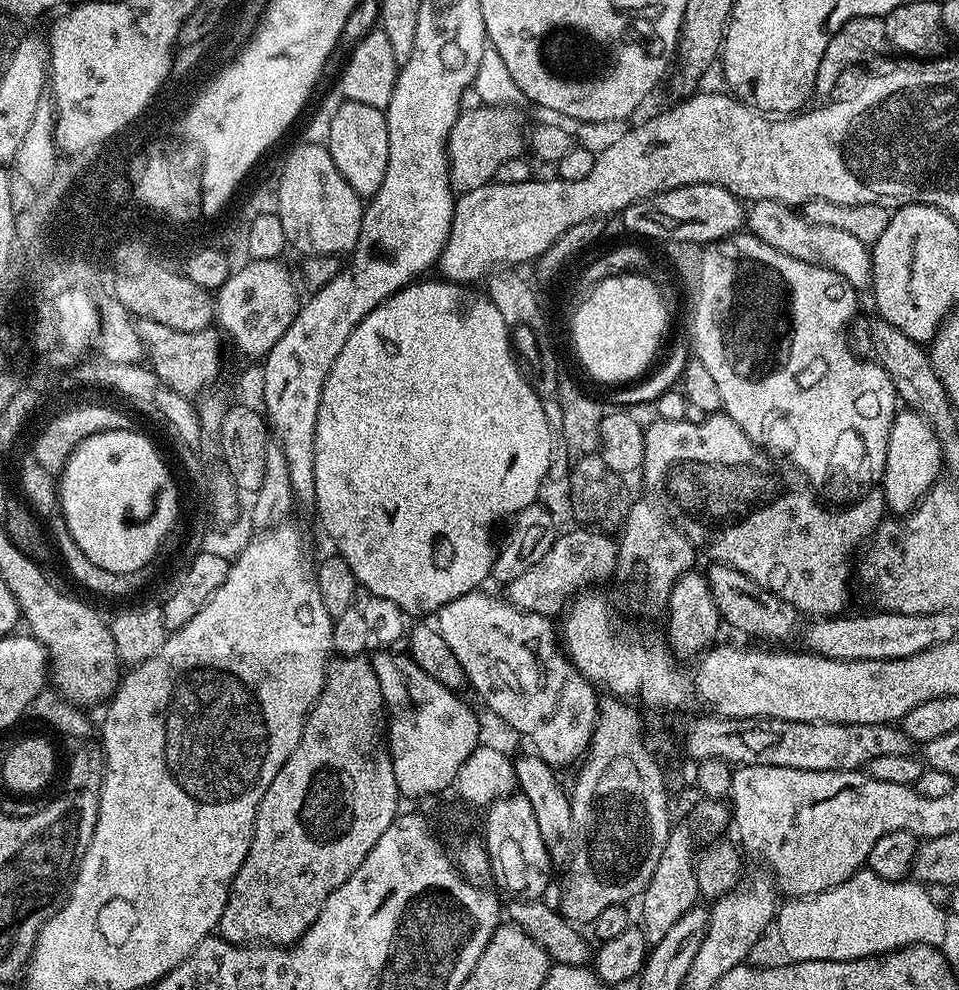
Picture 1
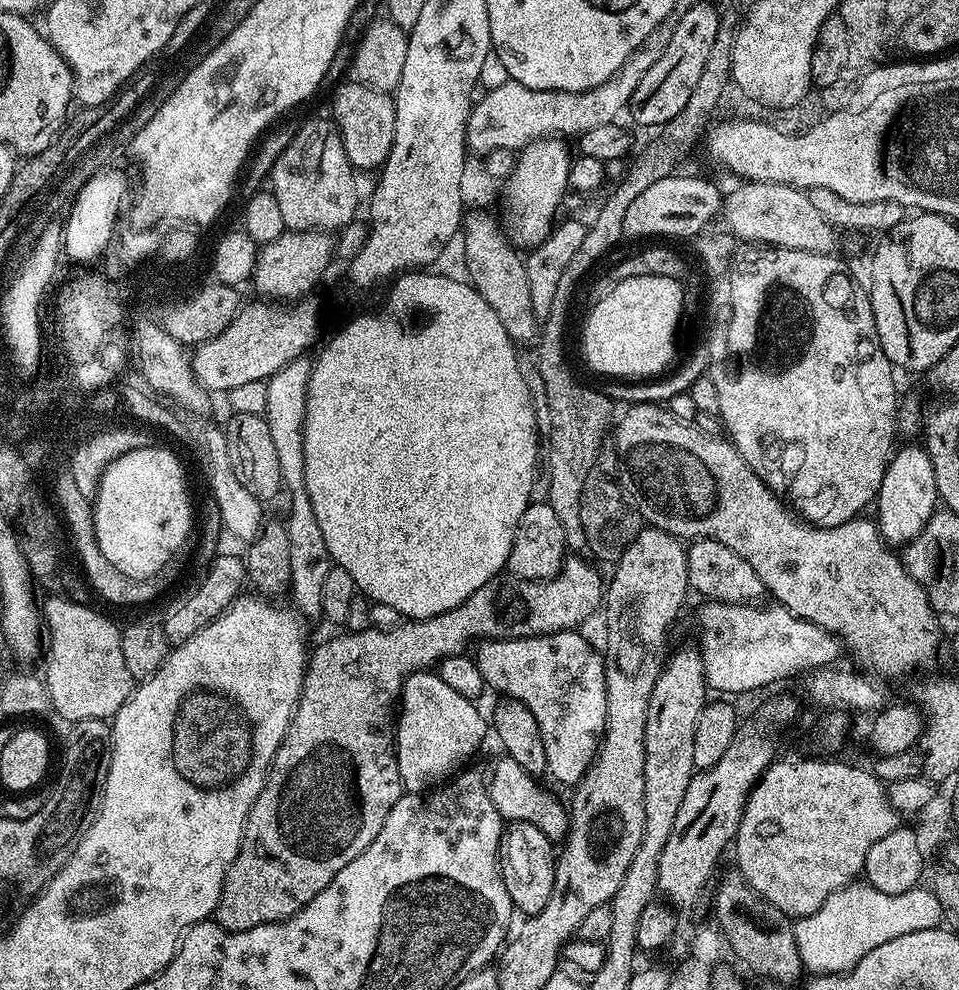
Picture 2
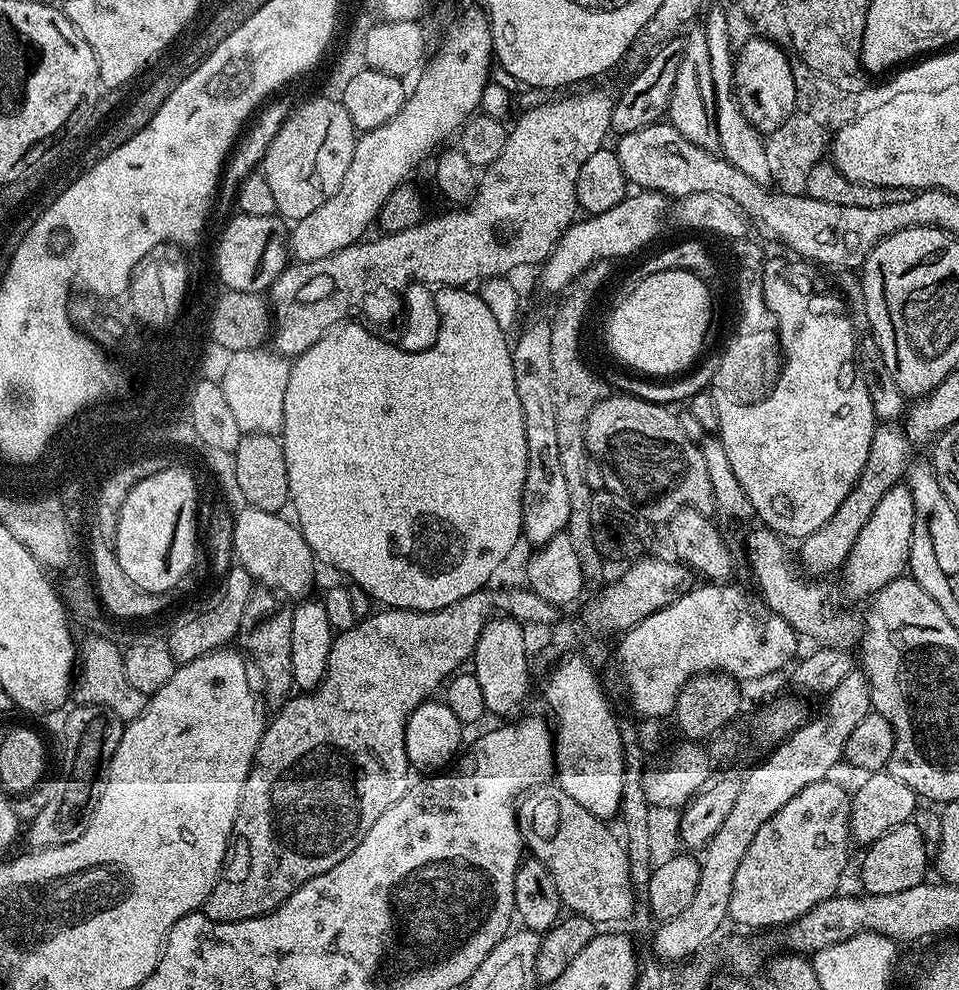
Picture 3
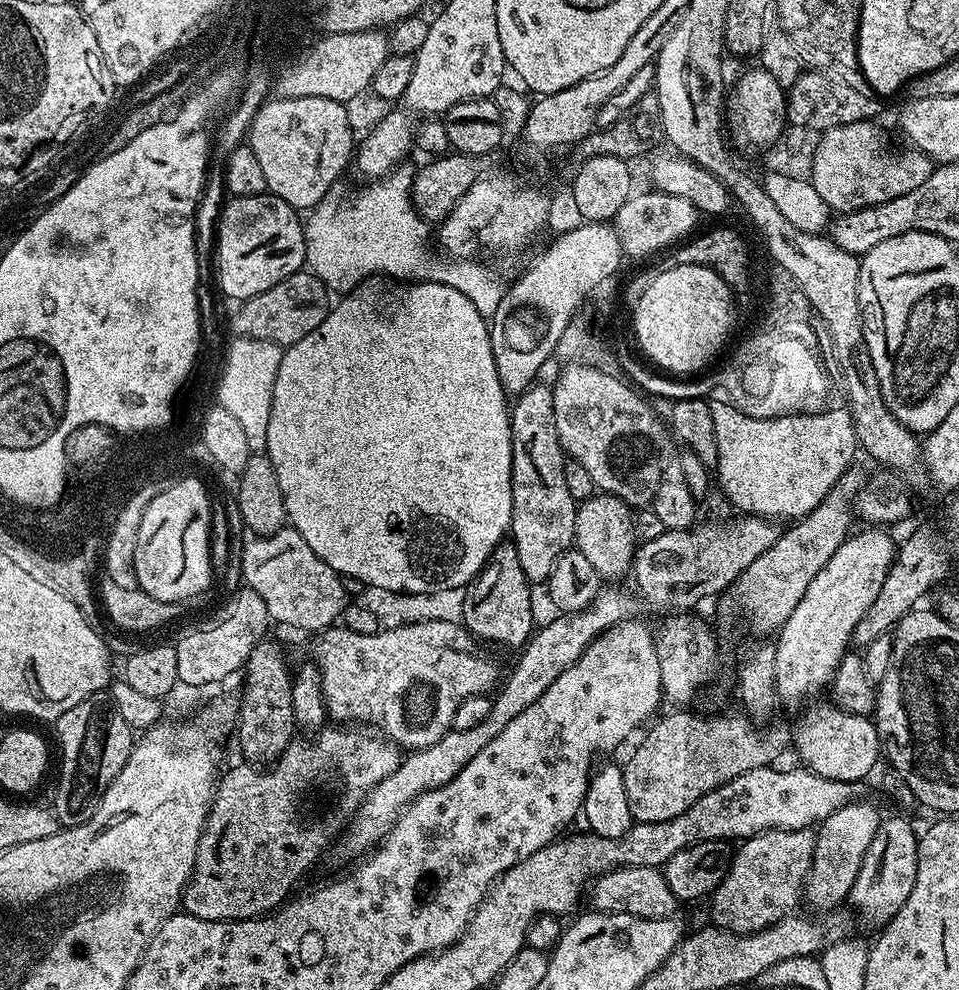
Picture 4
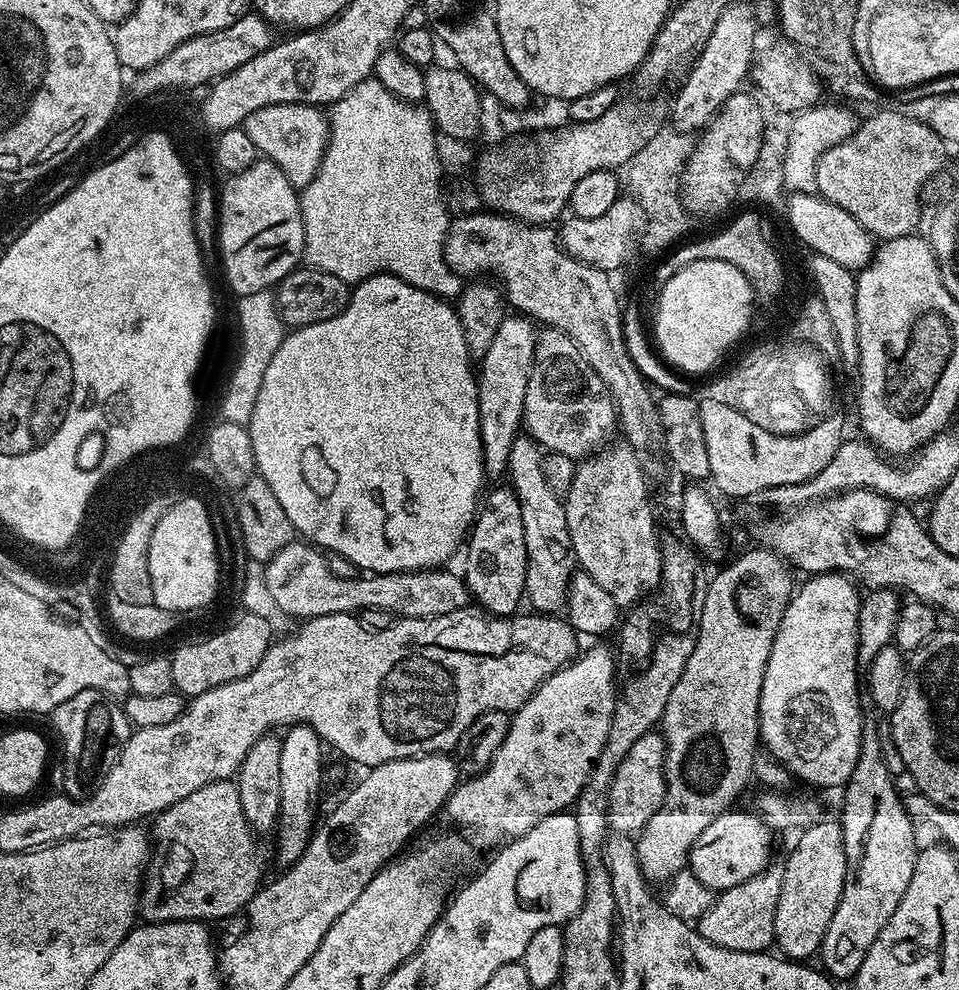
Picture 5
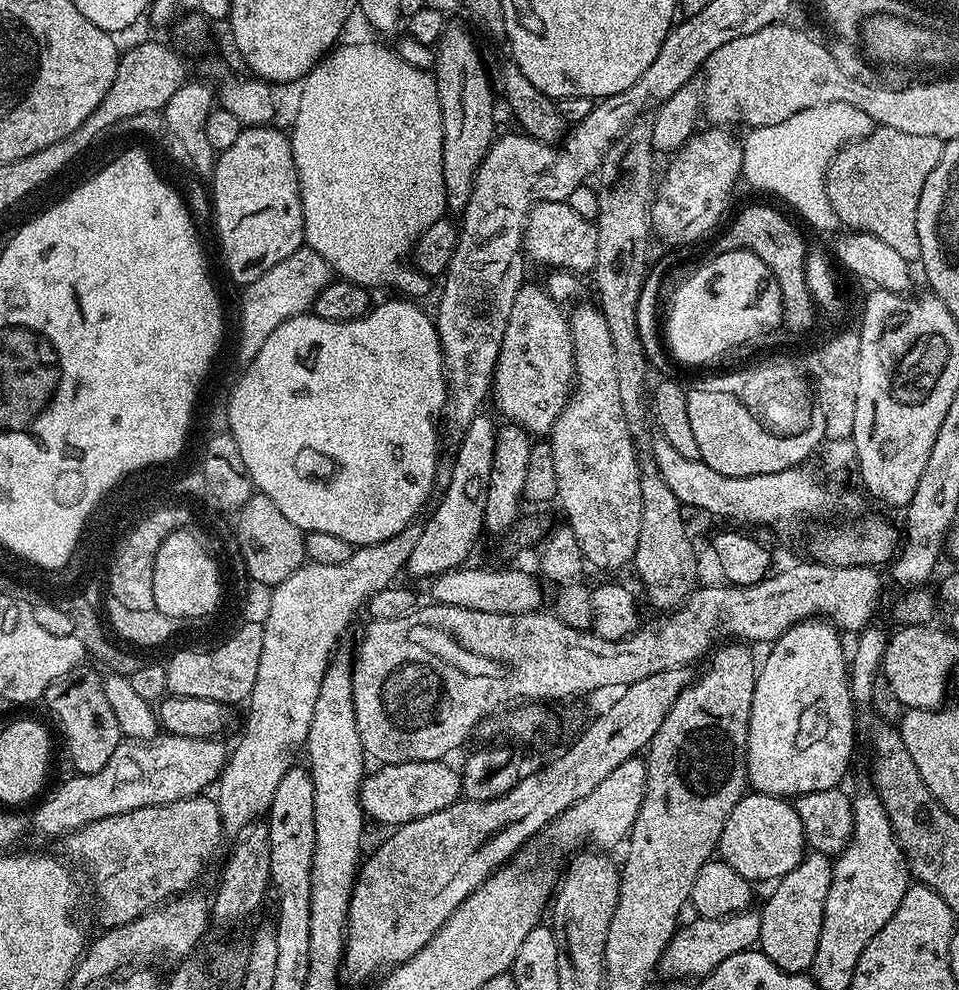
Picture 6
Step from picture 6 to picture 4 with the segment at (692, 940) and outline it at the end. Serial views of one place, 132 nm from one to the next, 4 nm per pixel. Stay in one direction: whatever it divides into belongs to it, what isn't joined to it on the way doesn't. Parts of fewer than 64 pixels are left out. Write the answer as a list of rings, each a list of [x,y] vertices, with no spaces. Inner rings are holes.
[[[812,828],[757,832],[739,845],[731,857],[731,867],[723,873],[720,884],[710,897],[713,925],[730,932],[760,932],[782,917],[789,915],[796,903],[801,903],[804,881],[812,868],[816,833]]]

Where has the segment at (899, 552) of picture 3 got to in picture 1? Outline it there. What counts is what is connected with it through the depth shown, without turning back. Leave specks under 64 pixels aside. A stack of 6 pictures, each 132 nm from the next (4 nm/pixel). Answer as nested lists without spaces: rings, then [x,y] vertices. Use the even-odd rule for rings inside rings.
[[[915,410],[897,411],[886,450],[886,466],[882,481],[887,511],[892,514],[911,512],[924,499],[933,484],[941,479],[940,472],[942,473],[940,439],[932,431],[931,424]]]

